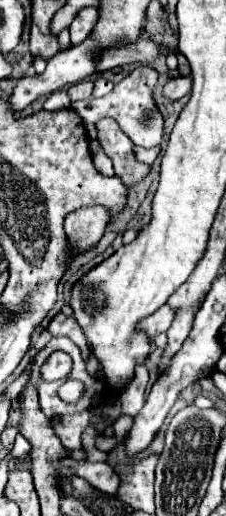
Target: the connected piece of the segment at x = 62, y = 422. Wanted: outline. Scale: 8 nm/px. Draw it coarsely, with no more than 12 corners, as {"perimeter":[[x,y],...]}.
{"perimeter":[[91,413],[53,417],[51,429],[63,447],[79,449]]}

